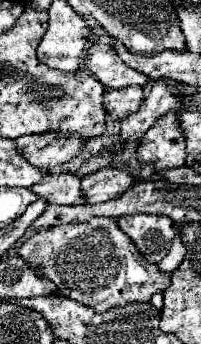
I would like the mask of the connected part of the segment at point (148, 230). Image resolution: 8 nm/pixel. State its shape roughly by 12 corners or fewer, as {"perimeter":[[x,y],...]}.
{"perimeter":[[161,215],[119,217],[119,229],[153,263],[163,261],[177,225]]}

